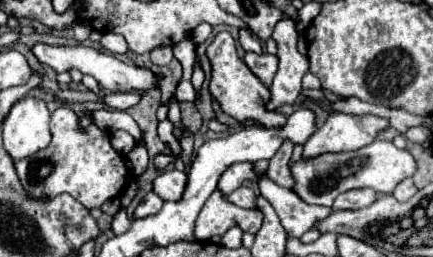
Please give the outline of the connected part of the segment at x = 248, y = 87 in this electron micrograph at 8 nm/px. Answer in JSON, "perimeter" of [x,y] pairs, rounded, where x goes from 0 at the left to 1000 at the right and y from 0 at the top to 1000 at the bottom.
{"perimeter":[[[513,121],[494,144],[480,175],[480,222],[490,245],[490,307],[485,307],[485,362],[513,409],[513,432],[536,447],[550,471],[587,471],[610,494],[642,494],[661,479],[661,455],[642,432],[619,432],[614,401],[624,393],[619,339],[568,261],[568,245],[545,214],[540,152],[527,121]]]}

